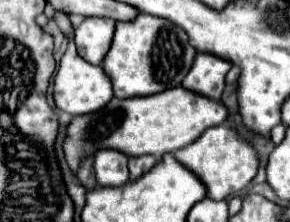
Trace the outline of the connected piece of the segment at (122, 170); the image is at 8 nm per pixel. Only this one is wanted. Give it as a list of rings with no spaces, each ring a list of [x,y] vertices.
[[[116,149],[96,151],[96,179],[102,187],[118,187],[128,181],[128,157]]]

